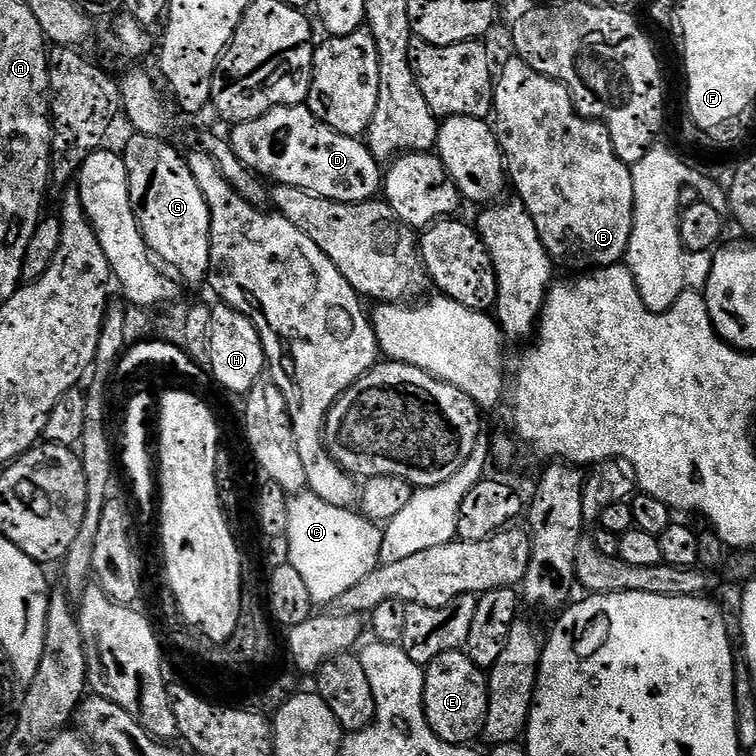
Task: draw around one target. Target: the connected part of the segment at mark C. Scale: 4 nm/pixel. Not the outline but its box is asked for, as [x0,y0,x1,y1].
[286,490,384,605]

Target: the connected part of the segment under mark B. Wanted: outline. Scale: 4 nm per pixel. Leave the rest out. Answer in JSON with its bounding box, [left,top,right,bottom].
[492,58,634,270]

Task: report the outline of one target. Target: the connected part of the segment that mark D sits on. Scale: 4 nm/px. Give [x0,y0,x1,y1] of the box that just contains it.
[230,106,381,204]

